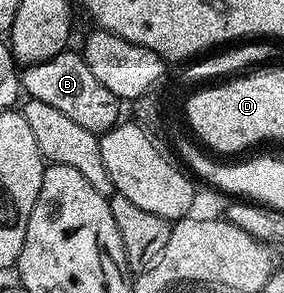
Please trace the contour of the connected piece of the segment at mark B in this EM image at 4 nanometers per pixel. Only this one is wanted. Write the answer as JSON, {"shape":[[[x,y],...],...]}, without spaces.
{"shape":[[[65,51],[29,64],[29,69],[20,73],[20,83],[23,92],[31,100],[47,103],[49,107],[62,111],[62,115],[74,119],[74,123],[79,123],[80,126],[99,135],[113,123],[121,120],[122,105],[118,98],[94,77],[81,54],[72,52]]]}

